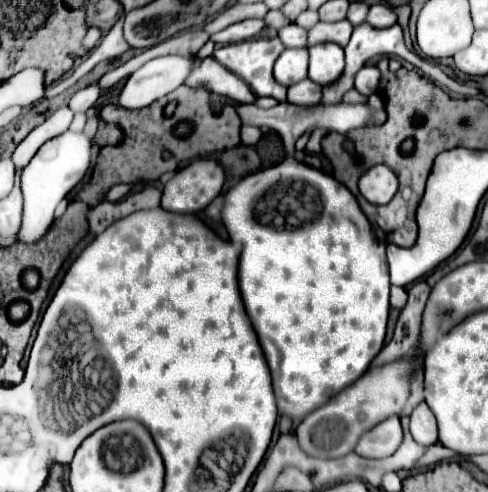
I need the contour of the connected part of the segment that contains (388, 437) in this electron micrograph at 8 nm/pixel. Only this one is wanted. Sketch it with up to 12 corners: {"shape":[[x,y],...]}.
{"shape":[[397,415],[361,435],[355,453],[383,459],[401,443]]}

